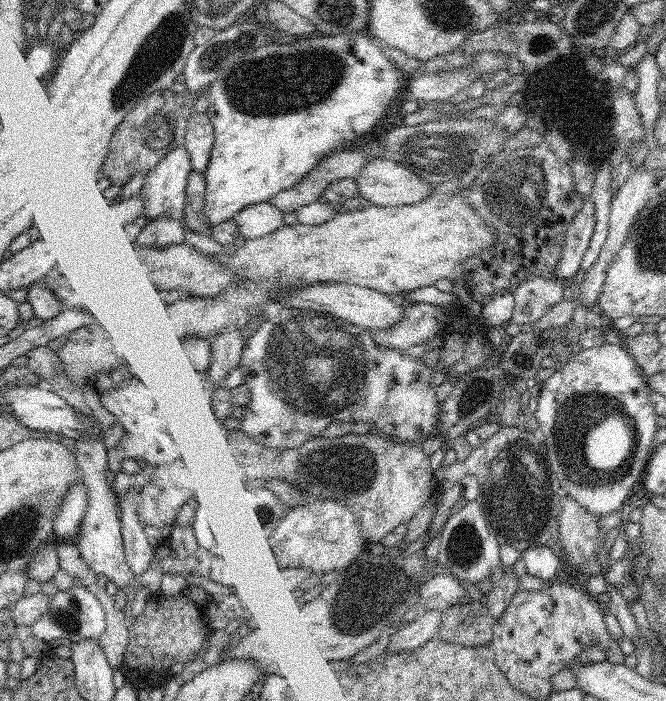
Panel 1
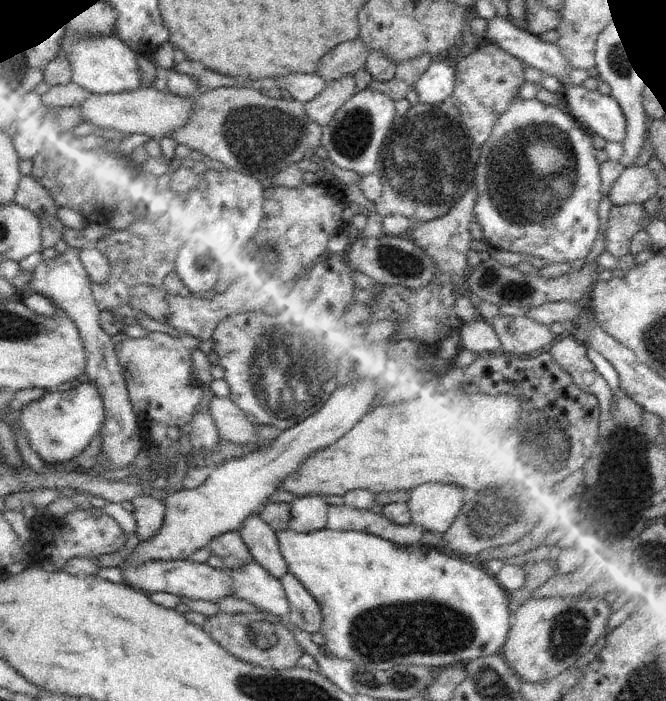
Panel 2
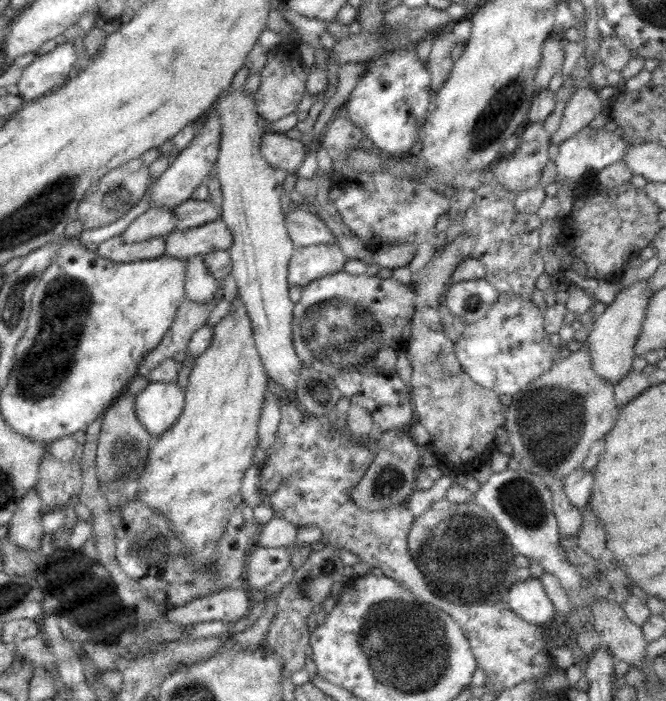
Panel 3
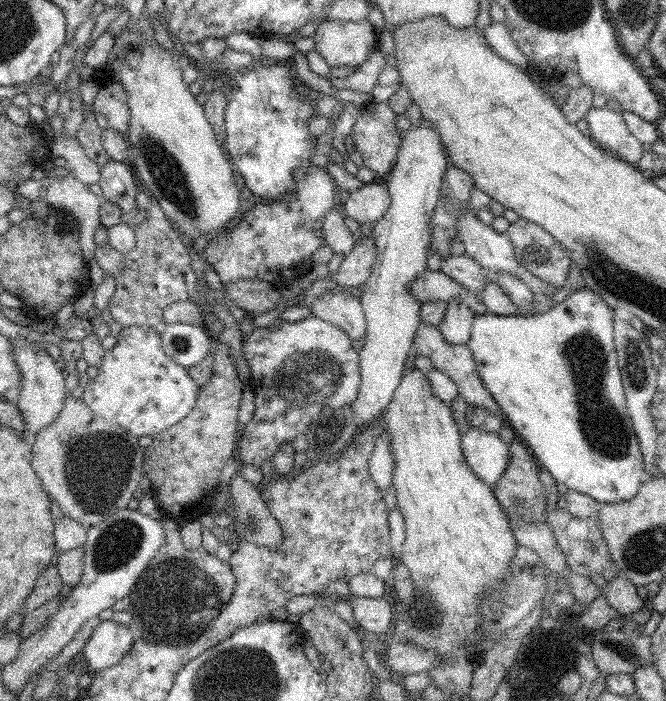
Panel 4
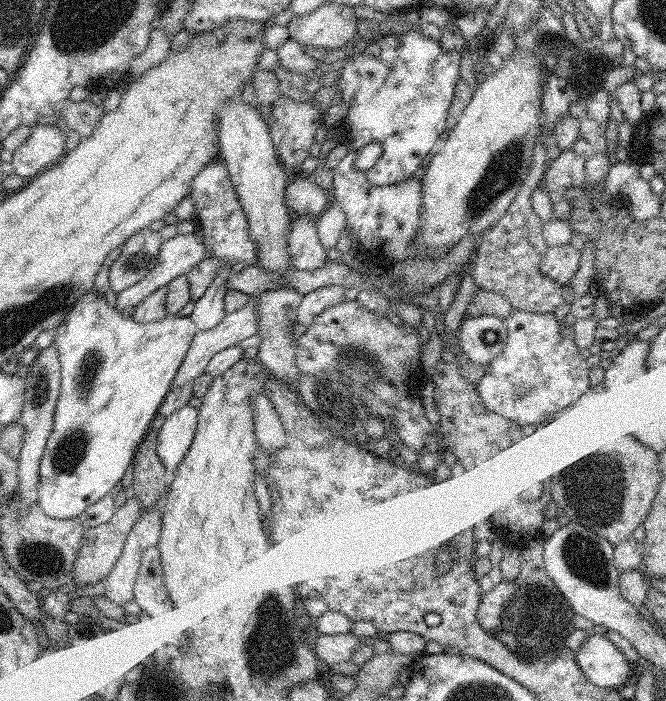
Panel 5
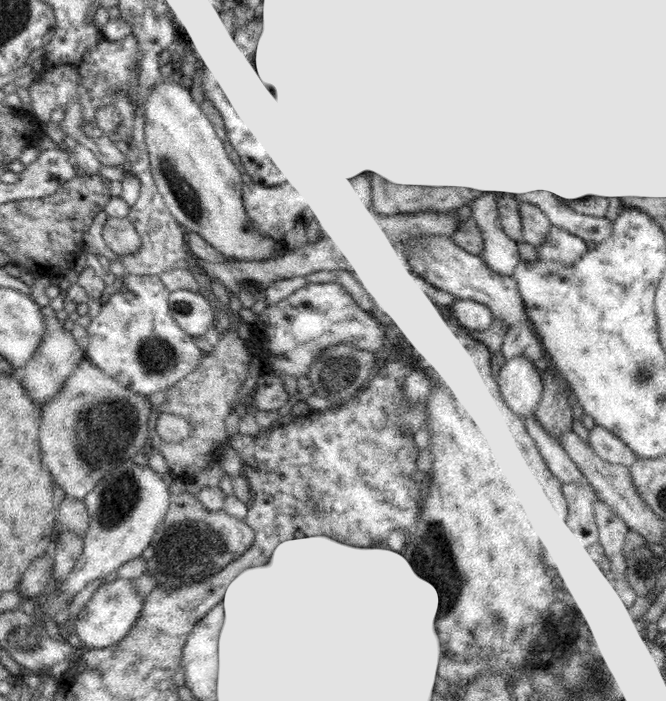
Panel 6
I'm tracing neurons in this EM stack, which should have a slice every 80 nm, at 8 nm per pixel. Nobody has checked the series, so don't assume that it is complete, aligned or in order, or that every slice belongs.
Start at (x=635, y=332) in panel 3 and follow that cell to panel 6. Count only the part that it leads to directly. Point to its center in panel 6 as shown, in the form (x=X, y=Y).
(x=58, y=355)

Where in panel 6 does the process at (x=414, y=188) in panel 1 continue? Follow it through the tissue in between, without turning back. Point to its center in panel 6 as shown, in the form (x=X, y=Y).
(x=520, y=385)

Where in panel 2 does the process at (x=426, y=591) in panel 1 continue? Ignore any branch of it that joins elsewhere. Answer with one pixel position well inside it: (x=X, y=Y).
(x=320, y=109)

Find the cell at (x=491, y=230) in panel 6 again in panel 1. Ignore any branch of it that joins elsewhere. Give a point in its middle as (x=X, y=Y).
(x=259, y=219)

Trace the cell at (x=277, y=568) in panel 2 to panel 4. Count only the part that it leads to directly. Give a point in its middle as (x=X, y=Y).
(x=435, y=285)

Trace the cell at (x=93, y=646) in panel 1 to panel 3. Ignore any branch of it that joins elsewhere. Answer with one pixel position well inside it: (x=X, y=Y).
(x=656, y=164)

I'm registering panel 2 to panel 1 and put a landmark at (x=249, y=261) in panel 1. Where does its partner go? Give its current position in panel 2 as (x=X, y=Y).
(x=284, y=480)

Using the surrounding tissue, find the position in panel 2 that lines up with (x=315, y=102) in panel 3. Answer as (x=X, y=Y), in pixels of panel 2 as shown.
(x=88, y=495)

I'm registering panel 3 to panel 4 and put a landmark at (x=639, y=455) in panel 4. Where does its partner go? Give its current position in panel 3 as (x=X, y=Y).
(x=8, y=397)

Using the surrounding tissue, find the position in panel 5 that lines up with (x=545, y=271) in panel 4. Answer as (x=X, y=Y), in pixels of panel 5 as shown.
(x=129, y=277)

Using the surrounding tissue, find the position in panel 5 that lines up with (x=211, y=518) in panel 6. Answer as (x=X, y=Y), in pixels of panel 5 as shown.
(x=512, y=591)

